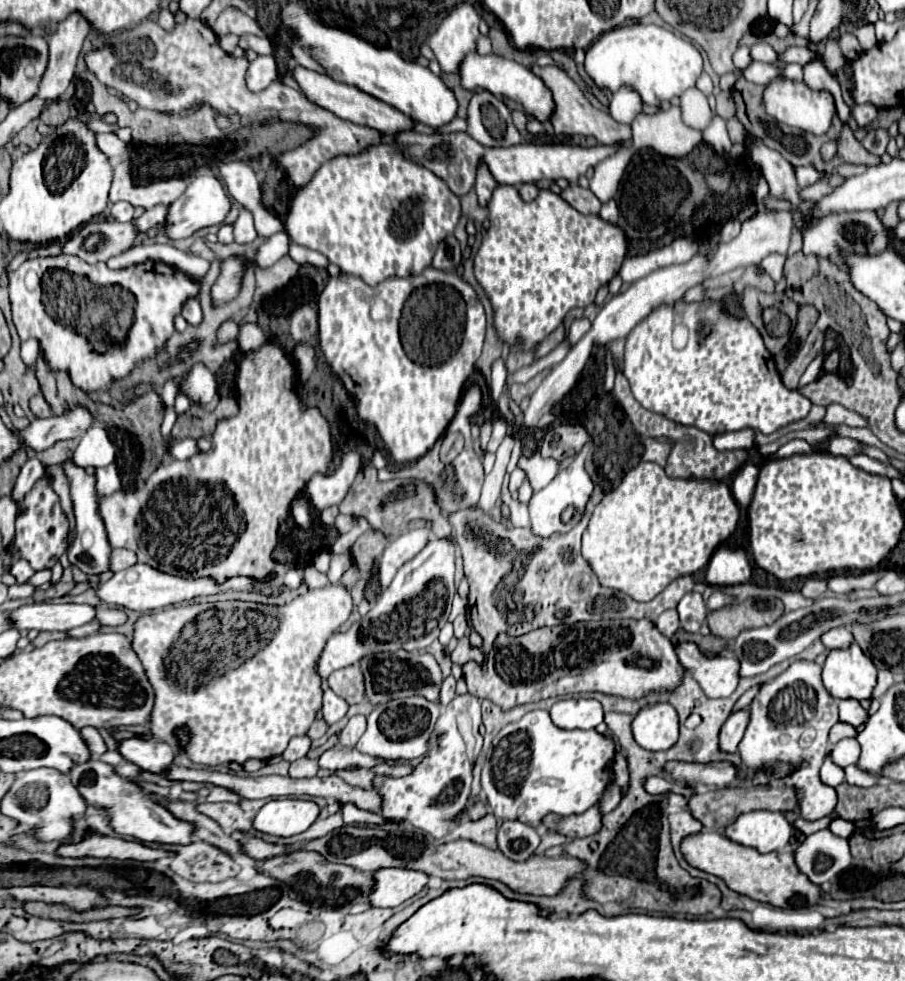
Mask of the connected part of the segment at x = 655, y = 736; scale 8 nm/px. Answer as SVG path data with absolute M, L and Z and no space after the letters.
M669 702L643 706L633 718L635 742L645 750L667 750L679 738L677 712Z

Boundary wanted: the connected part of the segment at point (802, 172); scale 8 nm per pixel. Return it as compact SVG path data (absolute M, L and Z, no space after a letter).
M813 166L795 168L795 172L797 172L797 182L799 182L799 186L801 186L801 188L807 188L807 186L811 186L811 184L815 184L817 180L823 180L823 178L827 176L825 172L815 170Z

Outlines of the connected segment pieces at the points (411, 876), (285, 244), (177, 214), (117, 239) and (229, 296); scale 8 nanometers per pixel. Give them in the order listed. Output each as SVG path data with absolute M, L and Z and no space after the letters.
M383 868L375 872L375 890L369 896L373 906L399 906L417 896L429 882L429 876L419 870Z
M273 234L259 250L257 250L257 264L263 268L263 262L267 266L275 264L279 258L283 258L289 252L289 238L287 234Z
M213 174L197 176L197 178L191 180L187 190L169 206L167 220L165 220L165 224L161 224L161 232L171 240L189 238L193 232L197 232L197 230L201 230L205 226L223 224L227 212L229 212L229 200L227 200L227 196L223 192L221 182Z
M87 222L77 232L73 232L65 244L61 244L63 254L73 254L83 258L87 264L107 262L111 256L123 254L133 246L137 230L131 222Z
M231 256L223 262L221 276L219 276L217 284L211 290L215 304L225 304L225 302L229 302L237 296L239 286L241 286L239 274L241 274L245 262L247 262L247 258L243 258L243 256Z

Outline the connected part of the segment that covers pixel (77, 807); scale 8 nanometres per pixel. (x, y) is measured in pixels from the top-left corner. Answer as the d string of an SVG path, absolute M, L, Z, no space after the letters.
M39 768L17 774L15 784L1 802L1 812L5 816L11 816L21 824L35 824L37 828L33 830L33 834L47 842L49 840L67 842L71 838L73 814L81 814L85 810L87 804L83 802L83 796L75 790L75 786L71 786L69 774L59 774L59 770L51 768Z

